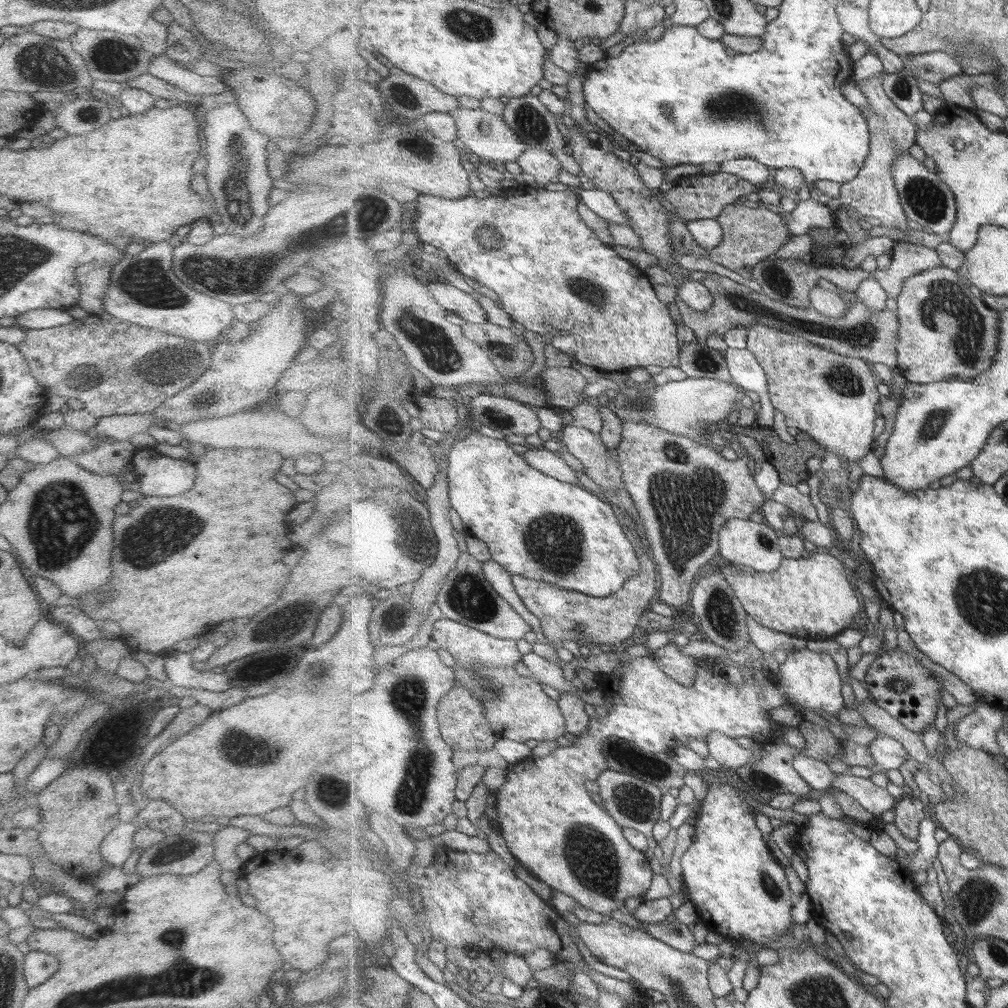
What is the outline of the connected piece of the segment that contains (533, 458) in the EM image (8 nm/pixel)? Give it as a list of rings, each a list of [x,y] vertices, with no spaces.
[[[530,448],[521,456],[529,462],[532,468],[543,472],[546,476],[551,476],[561,482],[579,484],[575,470],[557,452],[543,448]]]

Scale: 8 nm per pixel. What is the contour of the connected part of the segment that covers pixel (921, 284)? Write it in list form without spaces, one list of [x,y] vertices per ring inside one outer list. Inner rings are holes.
[[[942,265],[933,270],[923,270],[917,276],[907,278],[903,282],[896,304],[900,318],[897,368],[907,380],[919,384],[931,384],[939,380],[955,378],[973,380],[993,366],[994,358],[999,354],[1001,313],[987,306],[978,296],[978,291],[961,278],[955,269]]]

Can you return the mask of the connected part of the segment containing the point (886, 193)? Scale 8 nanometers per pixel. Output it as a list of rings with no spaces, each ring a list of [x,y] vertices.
[[[883,72],[879,78],[869,78],[858,82],[861,91],[869,98],[869,106],[861,106],[859,109],[863,111],[867,123],[869,123],[869,131],[871,131],[871,152],[867,156],[864,166],[852,180],[851,183],[845,183],[841,188],[840,200],[847,206],[853,206],[857,212],[878,218],[880,222],[888,227],[899,229],[899,242],[909,242],[907,240],[907,231],[916,227],[907,218],[905,208],[903,208],[902,200],[897,189],[895,176],[893,176],[893,163],[897,161],[897,155],[901,151],[911,148],[915,144],[917,138],[917,125],[914,120],[903,112],[899,105],[895,104],[886,94],[883,79],[886,72]]]

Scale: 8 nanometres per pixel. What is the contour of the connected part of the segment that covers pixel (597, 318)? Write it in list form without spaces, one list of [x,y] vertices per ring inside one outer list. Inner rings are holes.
[[[513,186],[511,190],[502,192],[498,195],[490,195],[483,199],[476,198],[473,194],[469,197],[451,200],[443,197],[431,196],[429,194],[422,194],[417,196],[416,209],[417,214],[412,221],[410,227],[414,230],[417,237],[428,245],[432,245],[436,249],[441,249],[447,254],[447,260],[451,264],[451,267],[456,271],[461,272],[463,275],[468,276],[470,279],[477,281],[483,286],[495,291],[500,300],[501,308],[511,315],[516,322],[521,324],[524,328],[537,332],[538,334],[547,334],[551,332],[553,337],[551,343],[558,350],[566,353],[570,358],[574,358],[581,364],[592,366],[603,372],[625,372],[629,368],[645,367],[645,366],[661,366],[662,368],[669,368],[669,366],[680,366],[680,349],[683,346],[679,346],[679,336],[677,336],[677,324],[673,322],[671,314],[669,314],[669,308],[657,298],[655,294],[655,288],[651,284],[651,280],[647,278],[645,273],[635,267],[634,262],[621,258],[617,252],[609,245],[603,244],[595,232],[581,220],[579,216],[579,198],[575,192],[571,190],[566,191],[549,191],[545,187],[529,187]],[[486,226],[493,226],[496,232],[501,234],[501,245],[495,248],[489,249],[479,244],[477,240],[477,232],[483,230]]]

